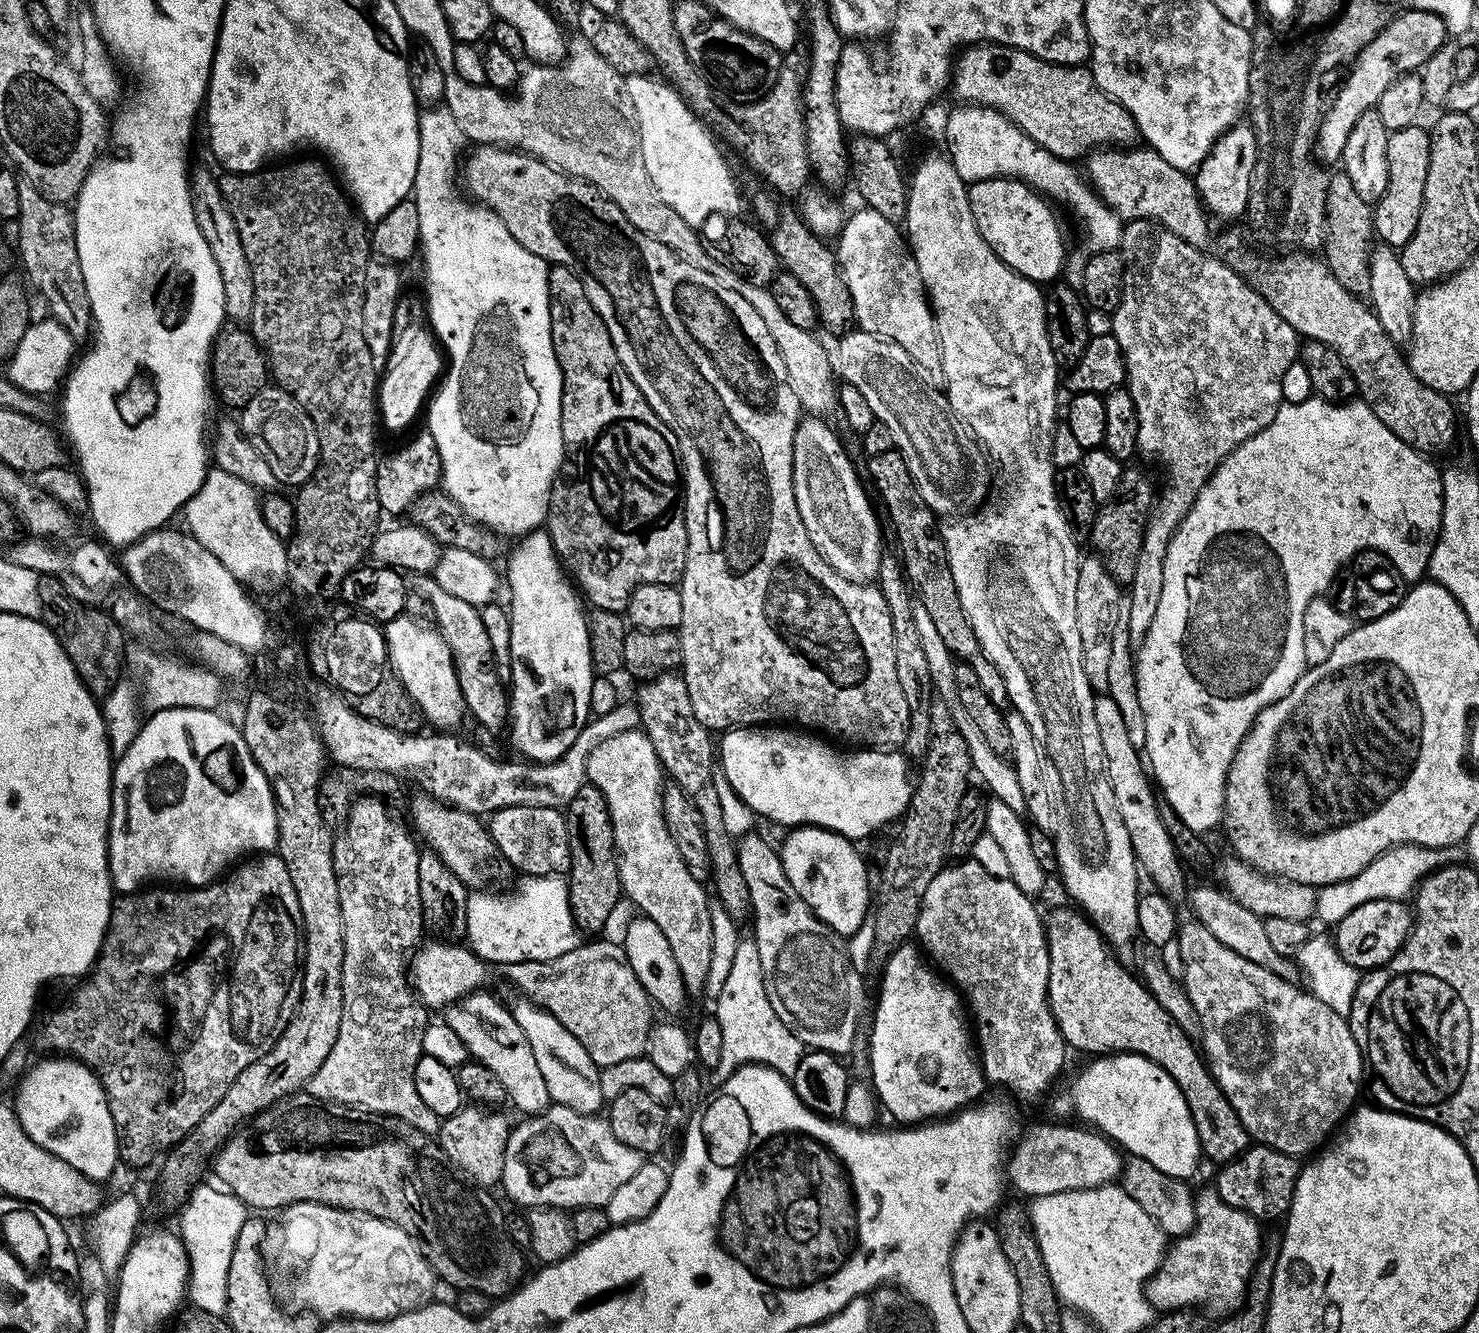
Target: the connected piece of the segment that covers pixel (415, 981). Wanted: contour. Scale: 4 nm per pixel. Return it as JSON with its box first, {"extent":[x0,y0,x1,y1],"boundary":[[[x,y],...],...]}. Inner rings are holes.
{"extent":[410,940,489,1010],"boundary":[[[436,940],[430,941],[429,944],[421,943],[415,949],[410,960],[410,980],[418,993],[420,1003],[425,1008],[444,1010],[449,1004],[456,1003],[464,996],[469,996],[471,992],[483,989],[487,985],[484,983],[488,980],[489,965],[481,960],[471,947],[463,943]]]}

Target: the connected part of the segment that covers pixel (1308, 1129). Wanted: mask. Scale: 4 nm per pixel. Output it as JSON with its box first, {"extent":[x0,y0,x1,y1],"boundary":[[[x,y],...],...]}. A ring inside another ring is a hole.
{"extent":[1178,918,1366,1158],"boundary":[[[1189,918],[1185,924],[1183,921],[1179,925],[1178,939],[1182,950],[1182,966],[1184,967],[1182,983],[1190,1002],[1194,1002],[1194,1010],[1200,1019],[1198,1036],[1199,1039],[1204,1039],[1202,1055],[1208,1065],[1209,1072],[1226,1094],[1230,1106],[1234,1106],[1234,1110],[1249,1137],[1257,1144],[1265,1144],[1282,1154],[1290,1154],[1297,1158],[1304,1158],[1315,1153],[1341,1127],[1345,1117],[1353,1111],[1354,1105],[1357,1103],[1357,1101],[1355,1102],[1356,1095],[1359,1094],[1360,1088],[1362,1092],[1362,1081],[1366,1076],[1364,1053],[1361,1052],[1358,1042],[1354,1042],[1354,1034],[1350,1030],[1347,1019],[1334,1014],[1334,1010],[1330,1010],[1330,1006],[1326,1006],[1326,1002],[1322,1002],[1303,987],[1300,987],[1301,989],[1295,988],[1297,985],[1293,981],[1278,978],[1278,974],[1242,958],[1242,954],[1234,954],[1234,950],[1222,946],[1222,942],[1218,942],[1218,938],[1214,938],[1214,934],[1210,934],[1210,930],[1206,930],[1206,926],[1202,926],[1195,918]]]}

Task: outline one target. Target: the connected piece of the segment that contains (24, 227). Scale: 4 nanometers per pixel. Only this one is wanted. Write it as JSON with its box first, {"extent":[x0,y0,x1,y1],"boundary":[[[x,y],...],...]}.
{"extent":[16,182,93,342],"boundary":[[[20,182],[18,198],[22,198],[22,210],[16,240],[20,243],[20,260],[28,271],[26,280],[33,289],[40,291],[51,319],[70,333],[73,341],[80,342],[93,331],[90,298],[86,294],[86,282],[82,278],[82,262],[78,262],[76,218],[73,209],[66,204],[50,202],[50,198],[27,182]]]}

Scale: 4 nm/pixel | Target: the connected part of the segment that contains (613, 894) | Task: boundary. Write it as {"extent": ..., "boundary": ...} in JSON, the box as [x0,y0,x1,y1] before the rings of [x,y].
{"extent":[563,782,622,934],"boundary":[[[585,782],[582,790],[570,798],[567,808],[563,809],[564,821],[568,824],[570,838],[570,866],[566,873],[568,897],[572,916],[581,933],[600,934],[608,924],[616,903],[622,900],[620,886],[620,861],[614,842],[614,830],[610,822],[610,810],[602,790]]]}

